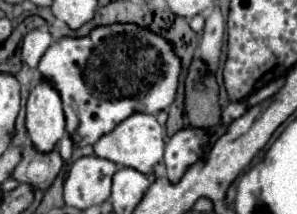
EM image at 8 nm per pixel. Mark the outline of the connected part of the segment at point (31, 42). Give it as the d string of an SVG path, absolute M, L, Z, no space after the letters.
M34 29L22 39L22 63L36 69L40 57L46 53L46 49L52 45L52 35L46 29Z

